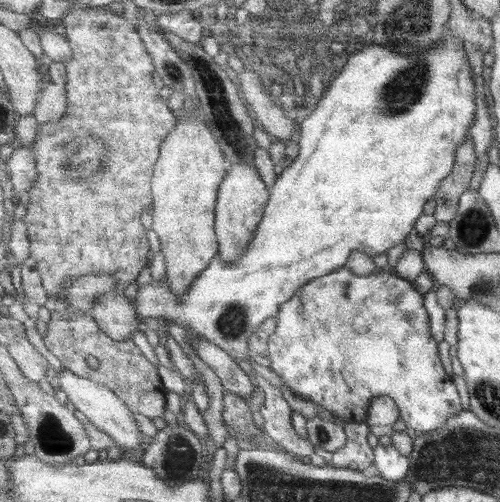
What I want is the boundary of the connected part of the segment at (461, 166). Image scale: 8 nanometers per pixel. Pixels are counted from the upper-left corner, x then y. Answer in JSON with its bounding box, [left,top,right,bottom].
[432,135,475,224]

